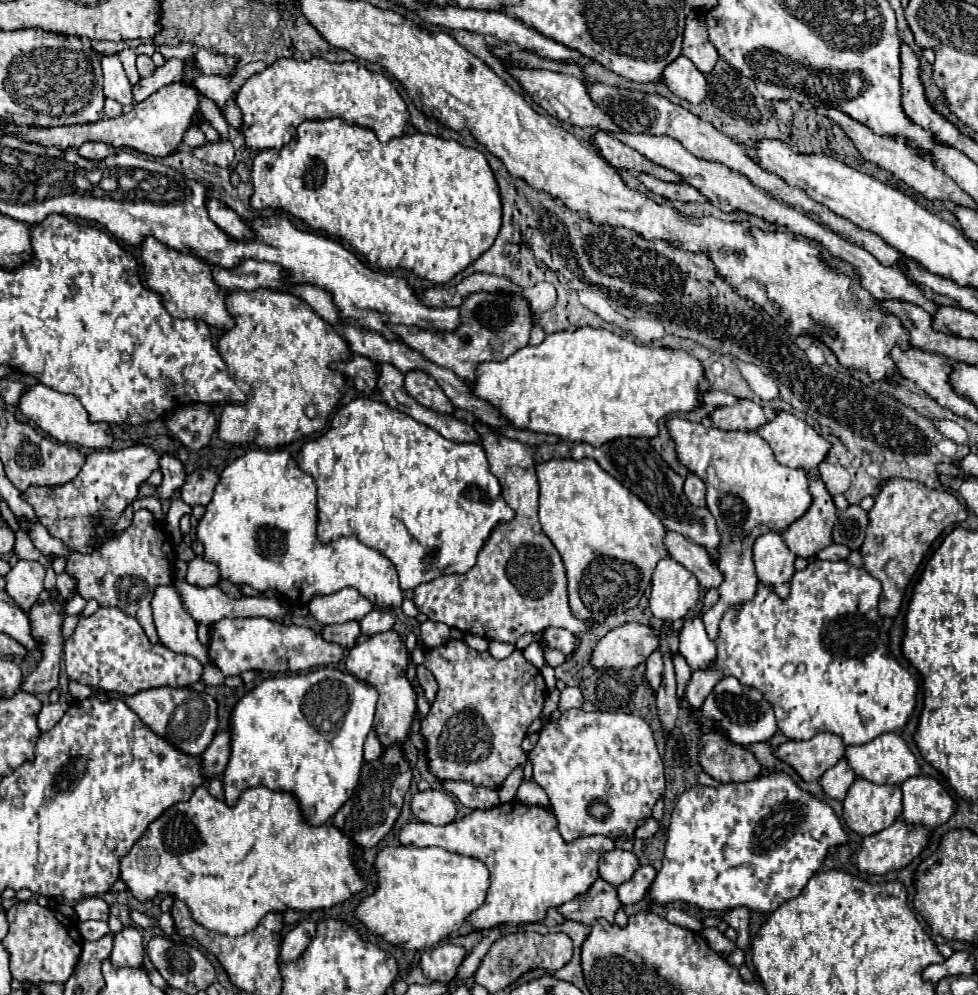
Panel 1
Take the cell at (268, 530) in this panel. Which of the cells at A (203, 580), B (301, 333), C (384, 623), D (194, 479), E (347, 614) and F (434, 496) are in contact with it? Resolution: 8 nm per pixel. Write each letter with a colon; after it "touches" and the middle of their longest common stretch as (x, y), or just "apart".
A: touches (215, 563)
B: touches (265, 449)
C: touches (381, 607)
D: touches (214, 491)
E: touches (344, 588)
F: touches (347, 534)

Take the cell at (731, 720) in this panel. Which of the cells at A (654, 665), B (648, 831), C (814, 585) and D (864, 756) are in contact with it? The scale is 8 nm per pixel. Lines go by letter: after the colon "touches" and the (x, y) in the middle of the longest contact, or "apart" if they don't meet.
A: apart
B: apart
C: touches (761, 693)
D: apart

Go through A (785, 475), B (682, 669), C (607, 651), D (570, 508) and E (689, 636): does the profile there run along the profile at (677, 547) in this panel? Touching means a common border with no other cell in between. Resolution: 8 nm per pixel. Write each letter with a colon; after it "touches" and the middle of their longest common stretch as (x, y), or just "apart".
A: touches (720, 572)
B: apart
C: apart
D: touches (665, 544)
E: apart

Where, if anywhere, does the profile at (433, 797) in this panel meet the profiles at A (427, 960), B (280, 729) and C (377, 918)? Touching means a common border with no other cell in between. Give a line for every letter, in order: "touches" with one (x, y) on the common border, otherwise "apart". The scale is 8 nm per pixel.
A: apart
B: apart
C: apart

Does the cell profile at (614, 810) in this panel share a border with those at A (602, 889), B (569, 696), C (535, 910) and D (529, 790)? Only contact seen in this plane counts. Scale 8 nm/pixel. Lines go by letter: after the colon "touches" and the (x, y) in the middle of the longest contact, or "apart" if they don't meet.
A: apart
B: touches (571, 708)
C: touches (576, 839)
D: touches (542, 789)

